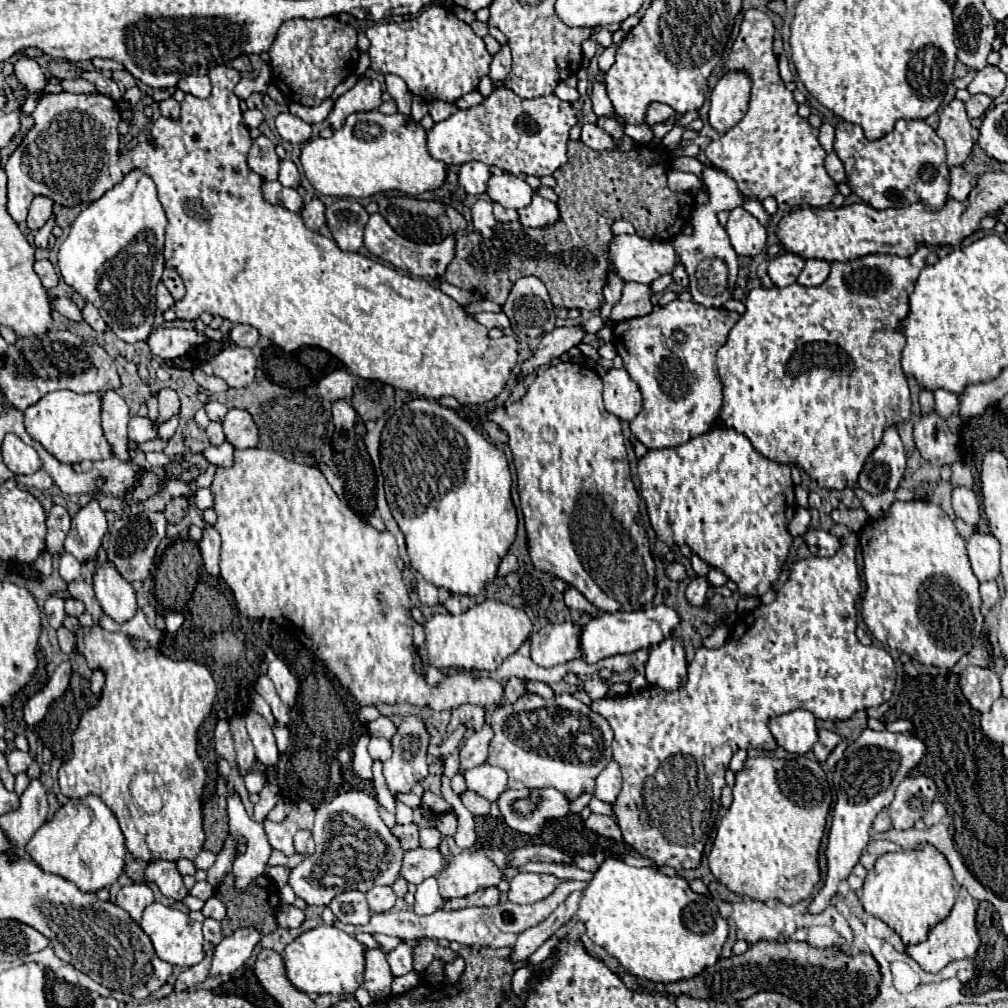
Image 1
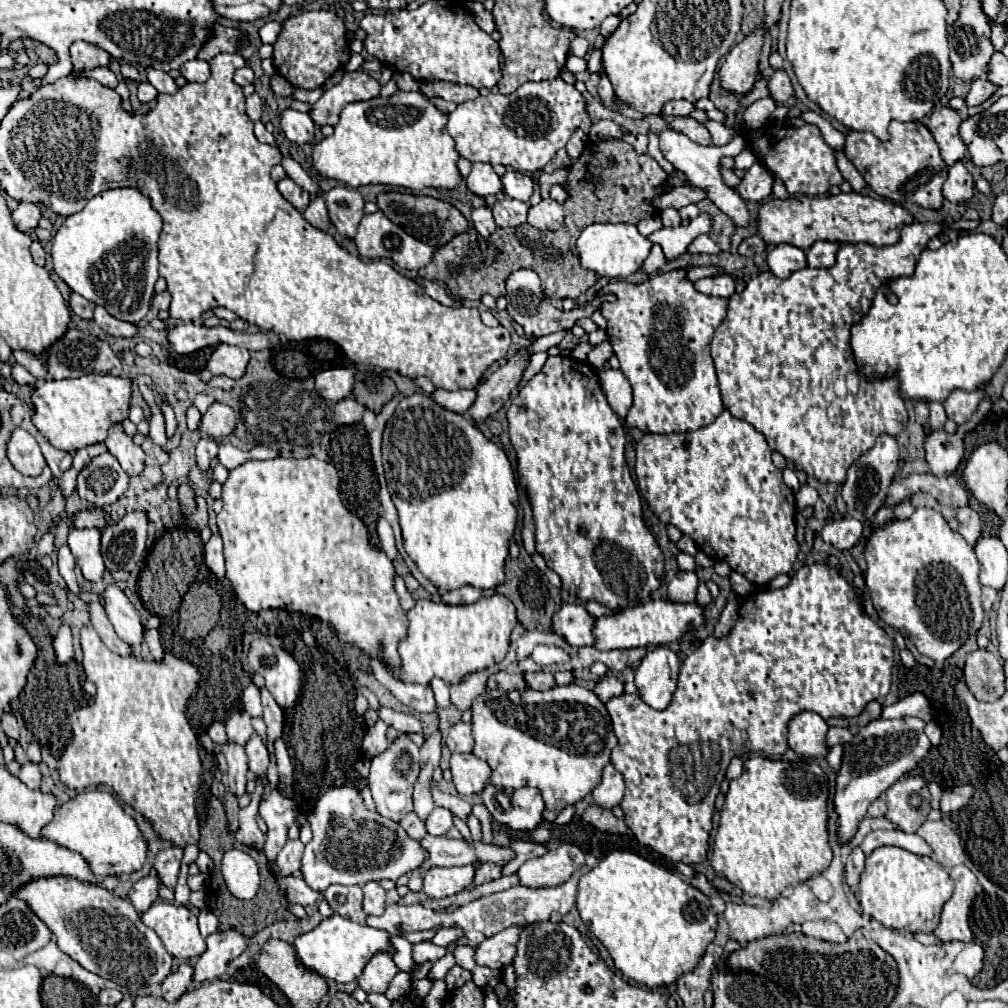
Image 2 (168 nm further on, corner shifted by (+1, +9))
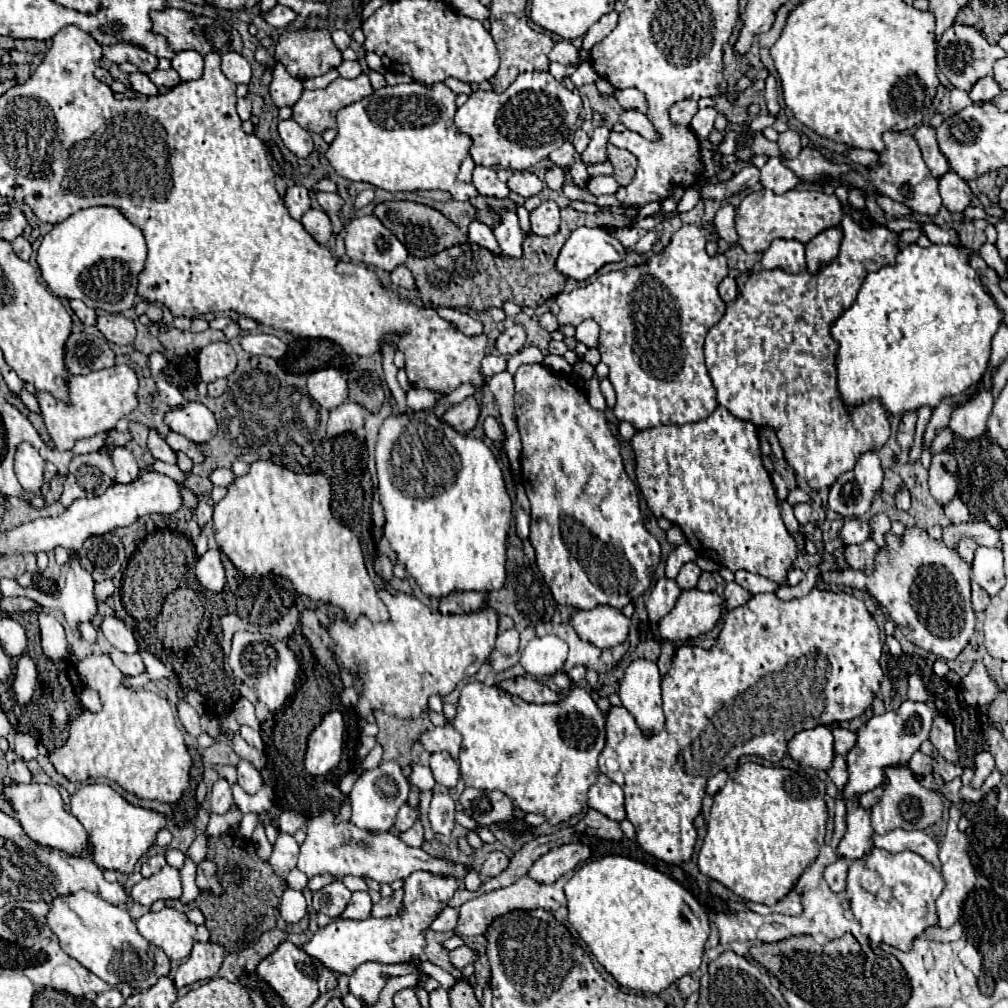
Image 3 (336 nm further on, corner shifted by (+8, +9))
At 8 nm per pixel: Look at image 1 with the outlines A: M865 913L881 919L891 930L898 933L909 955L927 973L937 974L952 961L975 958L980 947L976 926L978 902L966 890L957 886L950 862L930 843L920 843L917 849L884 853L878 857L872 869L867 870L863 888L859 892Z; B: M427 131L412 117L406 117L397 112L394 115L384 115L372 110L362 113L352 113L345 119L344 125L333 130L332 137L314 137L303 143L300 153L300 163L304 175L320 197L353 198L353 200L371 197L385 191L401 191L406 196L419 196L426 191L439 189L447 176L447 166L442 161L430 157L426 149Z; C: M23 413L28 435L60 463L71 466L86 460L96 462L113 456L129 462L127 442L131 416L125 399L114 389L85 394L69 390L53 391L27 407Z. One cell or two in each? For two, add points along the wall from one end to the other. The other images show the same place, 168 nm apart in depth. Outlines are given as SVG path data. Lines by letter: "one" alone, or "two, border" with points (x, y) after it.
A: two, border (958, 887), (949, 913), (929, 931), (923, 941), (907, 946)
B: one
C: two, border (100, 392), (100, 425), (102, 434), (108, 441), (113, 455)

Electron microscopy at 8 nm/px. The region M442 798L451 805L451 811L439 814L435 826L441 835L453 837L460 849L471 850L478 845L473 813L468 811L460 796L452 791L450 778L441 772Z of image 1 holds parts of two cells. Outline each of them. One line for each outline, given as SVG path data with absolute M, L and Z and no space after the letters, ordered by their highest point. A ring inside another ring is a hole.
M443 771L441 772L441 779L442 798L451 805L451 811L457 817L457 831L453 835L454 841L460 849L471 850L478 845L473 813L464 807L460 796L452 791L451 780Z
M452 811L439 814L435 820L435 826L441 835L446 837L453 837L457 831L457 817Z

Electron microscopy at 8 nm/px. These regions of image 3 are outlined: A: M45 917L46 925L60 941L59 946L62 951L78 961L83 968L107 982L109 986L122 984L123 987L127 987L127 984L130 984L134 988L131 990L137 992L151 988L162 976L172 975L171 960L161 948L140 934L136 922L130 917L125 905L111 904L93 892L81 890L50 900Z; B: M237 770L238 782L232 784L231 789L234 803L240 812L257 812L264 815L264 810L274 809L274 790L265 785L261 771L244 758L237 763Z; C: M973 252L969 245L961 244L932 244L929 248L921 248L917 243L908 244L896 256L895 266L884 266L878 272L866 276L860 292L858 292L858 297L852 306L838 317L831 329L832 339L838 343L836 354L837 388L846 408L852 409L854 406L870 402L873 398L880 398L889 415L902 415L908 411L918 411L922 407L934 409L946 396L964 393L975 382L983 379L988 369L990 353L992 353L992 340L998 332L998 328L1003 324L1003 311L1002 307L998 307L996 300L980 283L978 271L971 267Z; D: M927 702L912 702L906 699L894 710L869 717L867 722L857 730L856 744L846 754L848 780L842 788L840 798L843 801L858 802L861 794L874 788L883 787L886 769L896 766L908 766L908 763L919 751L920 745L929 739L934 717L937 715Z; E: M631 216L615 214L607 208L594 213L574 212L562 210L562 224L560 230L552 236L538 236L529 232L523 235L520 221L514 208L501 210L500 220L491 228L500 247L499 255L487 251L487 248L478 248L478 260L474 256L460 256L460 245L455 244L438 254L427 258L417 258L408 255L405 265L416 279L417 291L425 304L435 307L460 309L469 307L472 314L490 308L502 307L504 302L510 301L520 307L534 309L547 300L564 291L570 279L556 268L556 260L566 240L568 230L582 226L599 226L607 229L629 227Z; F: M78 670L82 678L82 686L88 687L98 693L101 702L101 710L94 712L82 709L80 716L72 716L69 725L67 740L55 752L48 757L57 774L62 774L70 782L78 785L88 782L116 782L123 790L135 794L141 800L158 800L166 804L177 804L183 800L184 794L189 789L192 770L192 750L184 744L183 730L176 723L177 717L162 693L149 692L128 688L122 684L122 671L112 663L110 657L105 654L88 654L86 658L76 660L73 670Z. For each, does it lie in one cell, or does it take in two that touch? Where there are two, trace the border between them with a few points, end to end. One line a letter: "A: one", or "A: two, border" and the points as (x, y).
A: one
B: two, border (236, 783), (248, 793), (256, 793), (264, 785)
C: one
D: one
E: two, border (525, 235), (521, 243), (522, 255), (520, 257), (514, 258), (509, 255), (500, 254)
F: one

